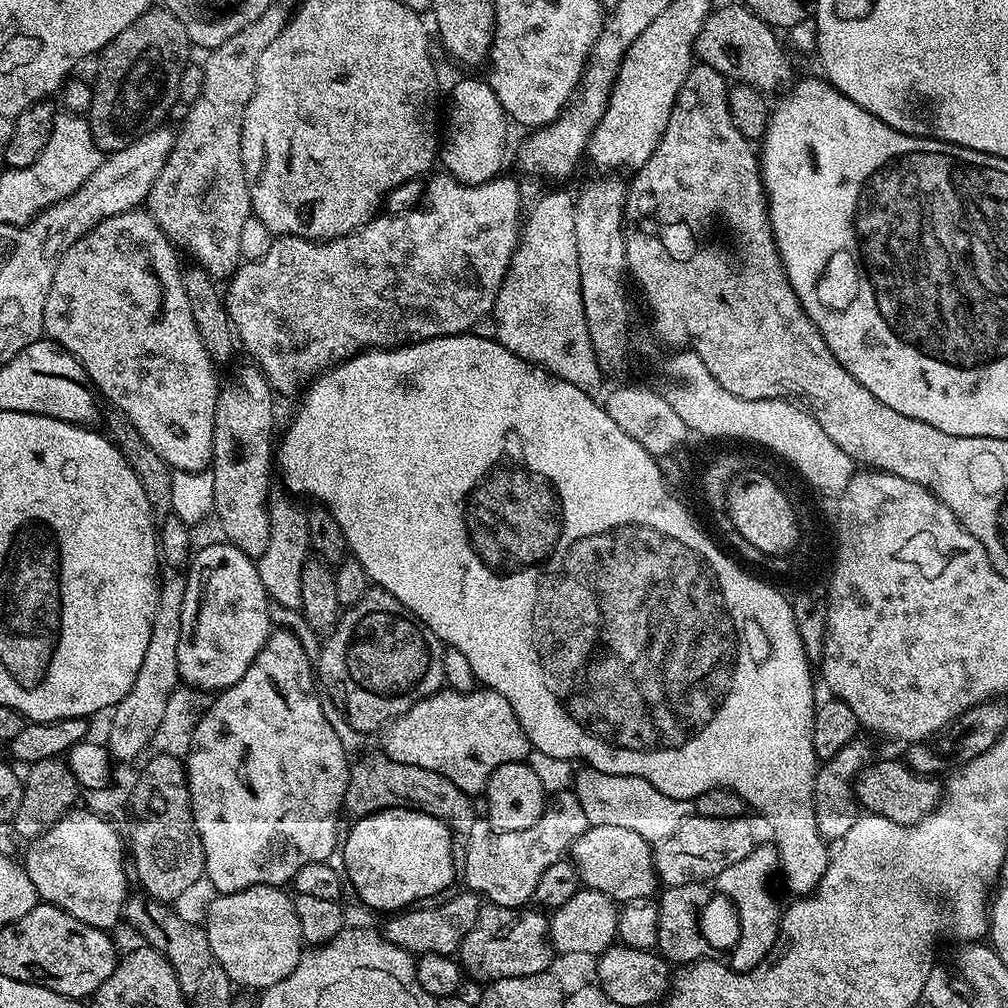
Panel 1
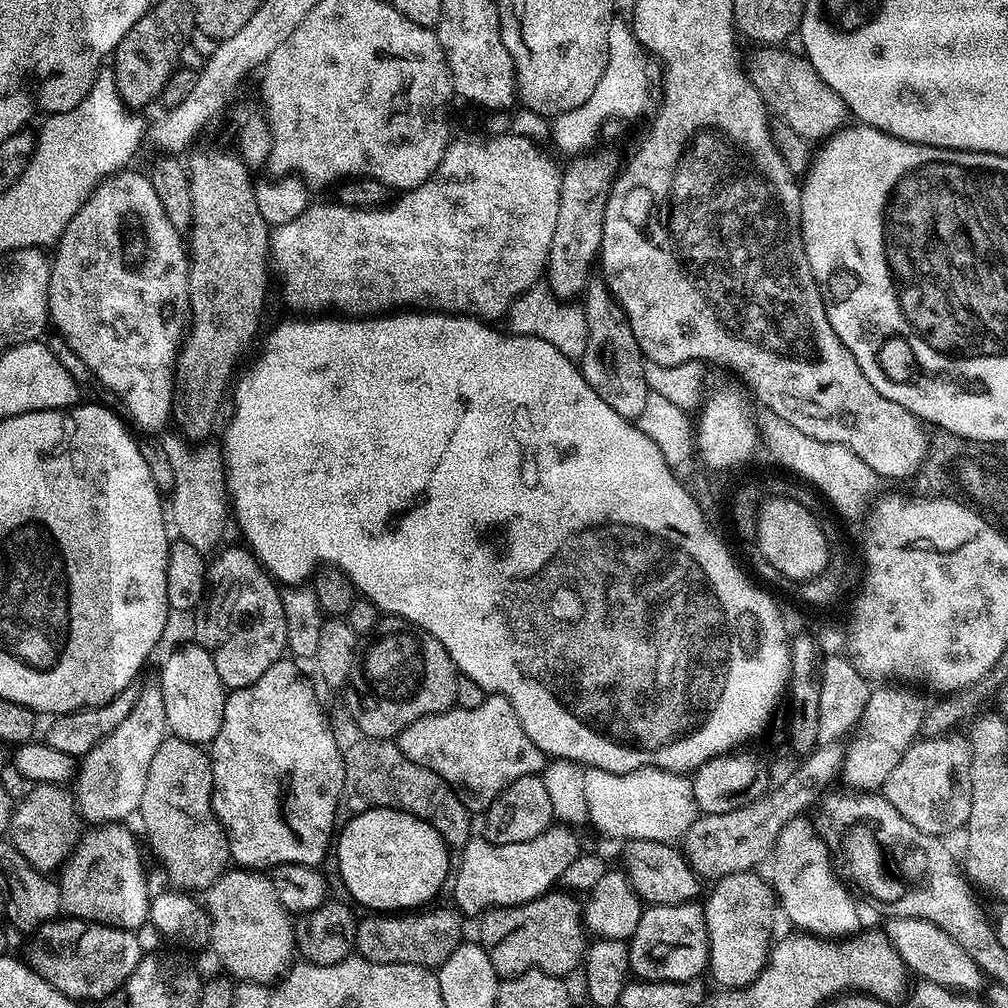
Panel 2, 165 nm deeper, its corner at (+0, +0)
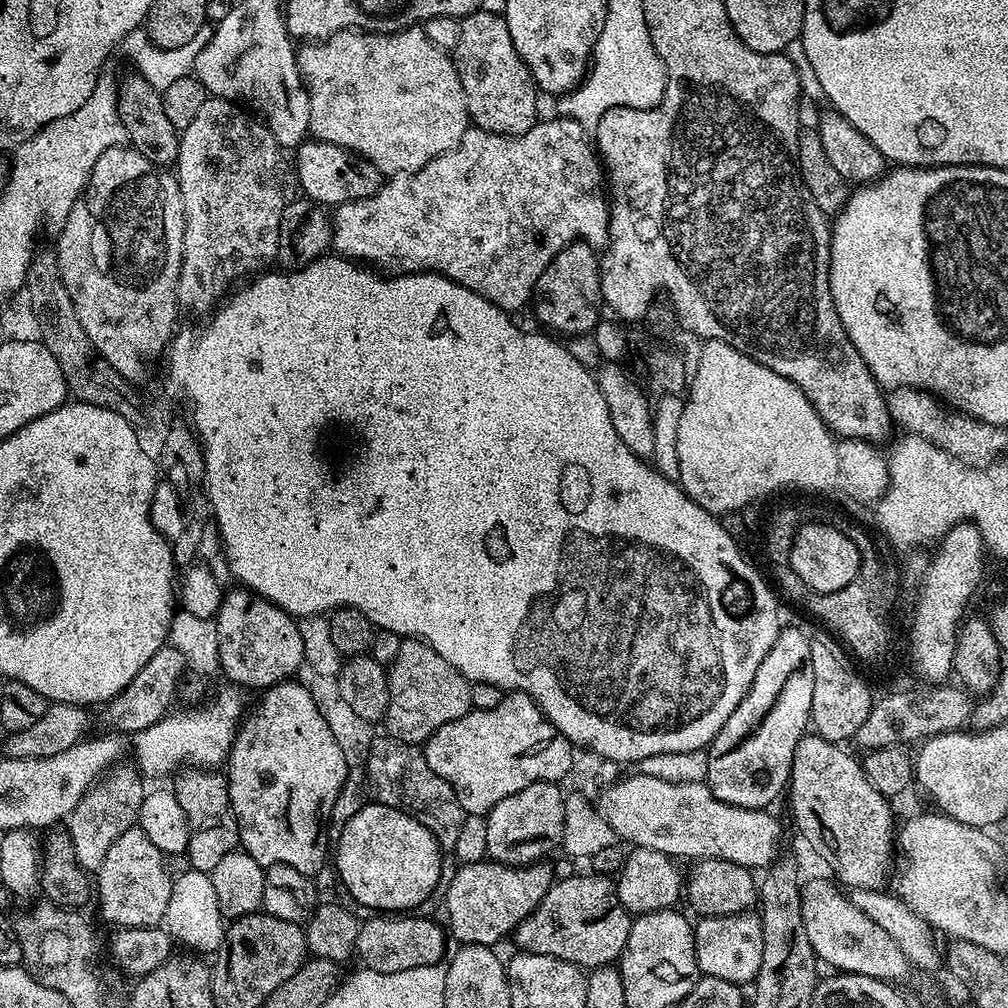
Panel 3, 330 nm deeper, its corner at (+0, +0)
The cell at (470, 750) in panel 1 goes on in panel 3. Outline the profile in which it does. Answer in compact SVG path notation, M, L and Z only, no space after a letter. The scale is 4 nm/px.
M508 692L494 710L473 708L462 718L443 724L424 741L422 751L426 762L430 762L430 770L434 770L438 778L446 778L446 782L450 782L465 813L484 816L498 806L502 798L510 798L510 794L518 794L518 790L526 790L526 786L534 782L563 781L571 768L574 745L544 717L540 707L525 692Z

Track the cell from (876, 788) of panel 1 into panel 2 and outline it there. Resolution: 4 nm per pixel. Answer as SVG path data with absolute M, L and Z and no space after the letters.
M945 734L938 737L930 737L928 739L917 739L916 743L911 744L906 750L906 754L902 758L902 762L898 762L898 766L894 766L894 770L890 774L890 778L886 778L882 789L882 795L888 799L890 806L894 806L898 810L898 814L902 814L902 818L906 818L906 822L914 822L914 826L918 826L918 830L922 830L931 836L939 836L948 838L951 832L956 832L967 825L970 818L970 802L972 801L972 742L967 735L954 736L956 734Z

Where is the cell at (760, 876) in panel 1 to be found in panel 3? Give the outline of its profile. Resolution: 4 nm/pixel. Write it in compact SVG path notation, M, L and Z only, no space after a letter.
M738 912L734 916L705 916L695 921L694 931L696 957L703 975L741 986L755 981L762 966L762 922L759 915Z

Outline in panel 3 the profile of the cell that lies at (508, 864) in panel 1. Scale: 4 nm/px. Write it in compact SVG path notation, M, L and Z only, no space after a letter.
M485 858L477 864L463 864L457 867L448 893L444 896L444 908L448 911L450 936L461 945L487 944L496 946L504 935L515 933L519 926L542 902L554 883L552 868L548 862L537 862L523 866L497 864Z

